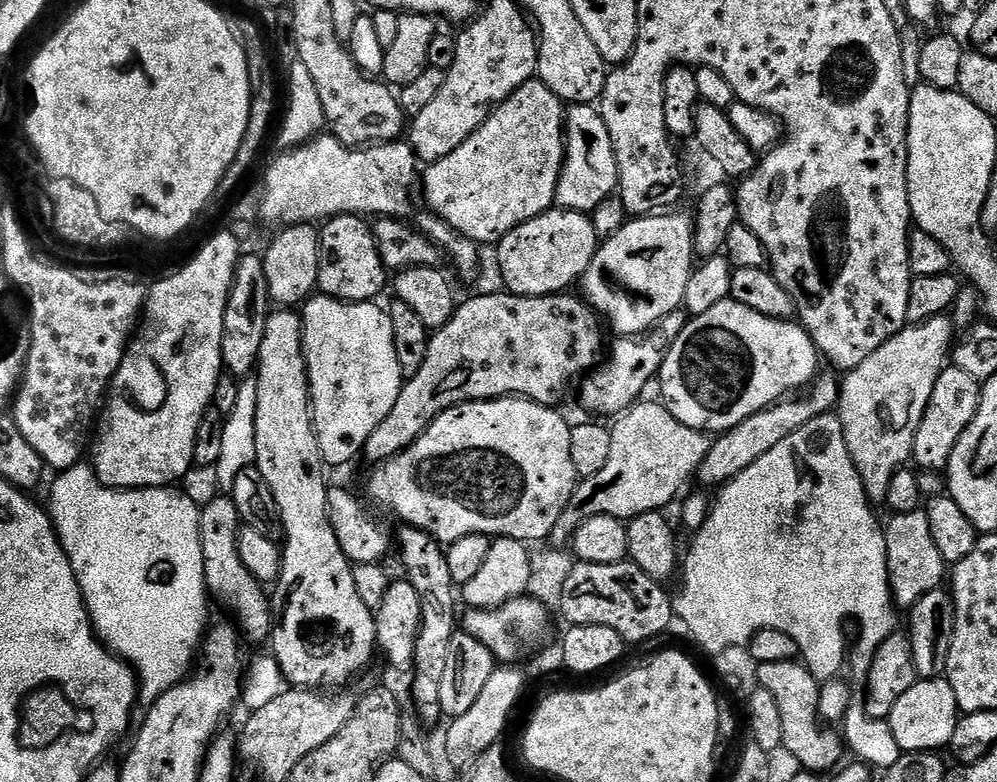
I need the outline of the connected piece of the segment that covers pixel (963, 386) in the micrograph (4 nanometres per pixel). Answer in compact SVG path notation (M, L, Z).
M955 366L944 367L938 382L934 382L934 394L930 394L926 414L922 414L922 422L914 438L912 460L917 469L939 474L947 469L950 454L954 454L954 446L958 446L958 438L962 438L966 426L974 422L974 414L978 414L981 391L981 381L966 374L966 370Z

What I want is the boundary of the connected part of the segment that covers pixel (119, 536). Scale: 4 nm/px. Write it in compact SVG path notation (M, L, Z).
M88 462L67 468L55 478L46 511L52 517L56 536L66 550L66 558L70 558L74 578L78 578L92 629L109 652L116 653L138 673L139 699L154 701L193 671L198 649L206 635L210 593L204 583L200 541L202 509L190 502L183 491L172 486L108 488L97 478Z

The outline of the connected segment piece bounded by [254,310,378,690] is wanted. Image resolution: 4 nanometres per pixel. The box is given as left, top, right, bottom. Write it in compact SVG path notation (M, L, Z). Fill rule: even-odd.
M272 310L268 313L266 322L266 338L262 338L262 350L260 351L260 363L254 373L254 379L258 386L258 414L254 417L254 446L256 447L255 468L266 478L270 490L274 493L274 502L278 502L278 514L280 524L284 527L282 537L282 566L280 567L280 578L274 585L274 591L270 596L270 607L272 609L272 634L270 637L271 655L275 656L281 674L289 685L297 688L311 688L313 690L340 690L347 680L352 680L371 660L372 655L377 655L376 647L376 618L371 610L362 602L358 595L358 589L354 586L353 565L342 554L342 546L336 537L334 526L330 522L328 513L328 490L329 481L324 481L326 465L320 447L318 446L318 434L312 421L312 394L308 387L308 364L304 360L304 322L301 313L296 310Z

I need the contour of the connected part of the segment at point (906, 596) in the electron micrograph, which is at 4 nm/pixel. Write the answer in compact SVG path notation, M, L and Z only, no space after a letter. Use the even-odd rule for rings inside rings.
M921 510L911 512L910 514L892 514L887 517L886 523L883 525L884 541L886 542L886 566L888 567L888 585L892 591L892 603L897 609L910 610L918 602L922 602L922 598L926 598L926 594L937 591L941 587L940 584L946 580L946 565L942 554L938 554L938 546L934 542L934 534L930 534L930 518L927 511Z

